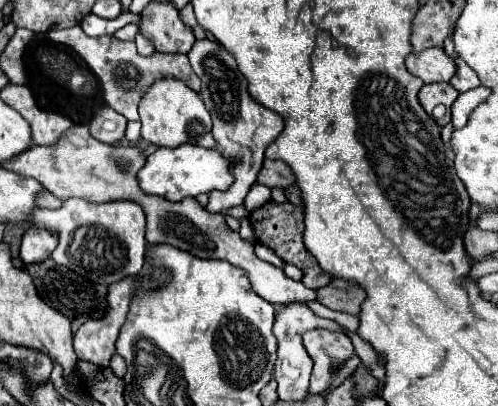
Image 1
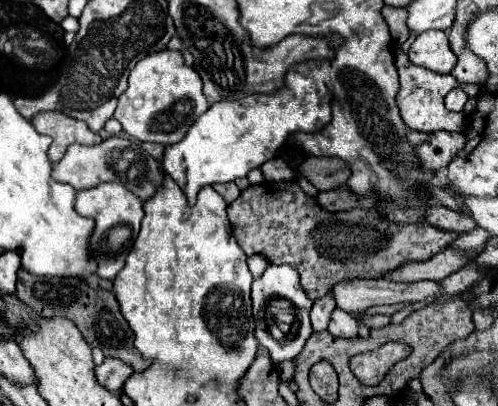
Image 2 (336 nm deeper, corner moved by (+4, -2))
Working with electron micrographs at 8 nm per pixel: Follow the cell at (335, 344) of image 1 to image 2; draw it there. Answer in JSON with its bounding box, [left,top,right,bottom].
[311,295,335,331]

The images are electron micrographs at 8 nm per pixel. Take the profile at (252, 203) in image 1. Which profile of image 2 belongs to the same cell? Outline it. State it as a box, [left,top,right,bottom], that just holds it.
[261,157,295,181]

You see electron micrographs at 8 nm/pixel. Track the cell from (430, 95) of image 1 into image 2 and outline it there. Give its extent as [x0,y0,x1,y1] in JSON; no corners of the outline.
[395,47,481,133]

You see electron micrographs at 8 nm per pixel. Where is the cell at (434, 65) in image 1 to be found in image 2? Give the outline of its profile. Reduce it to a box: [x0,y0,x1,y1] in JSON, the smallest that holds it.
[409,31,457,73]

